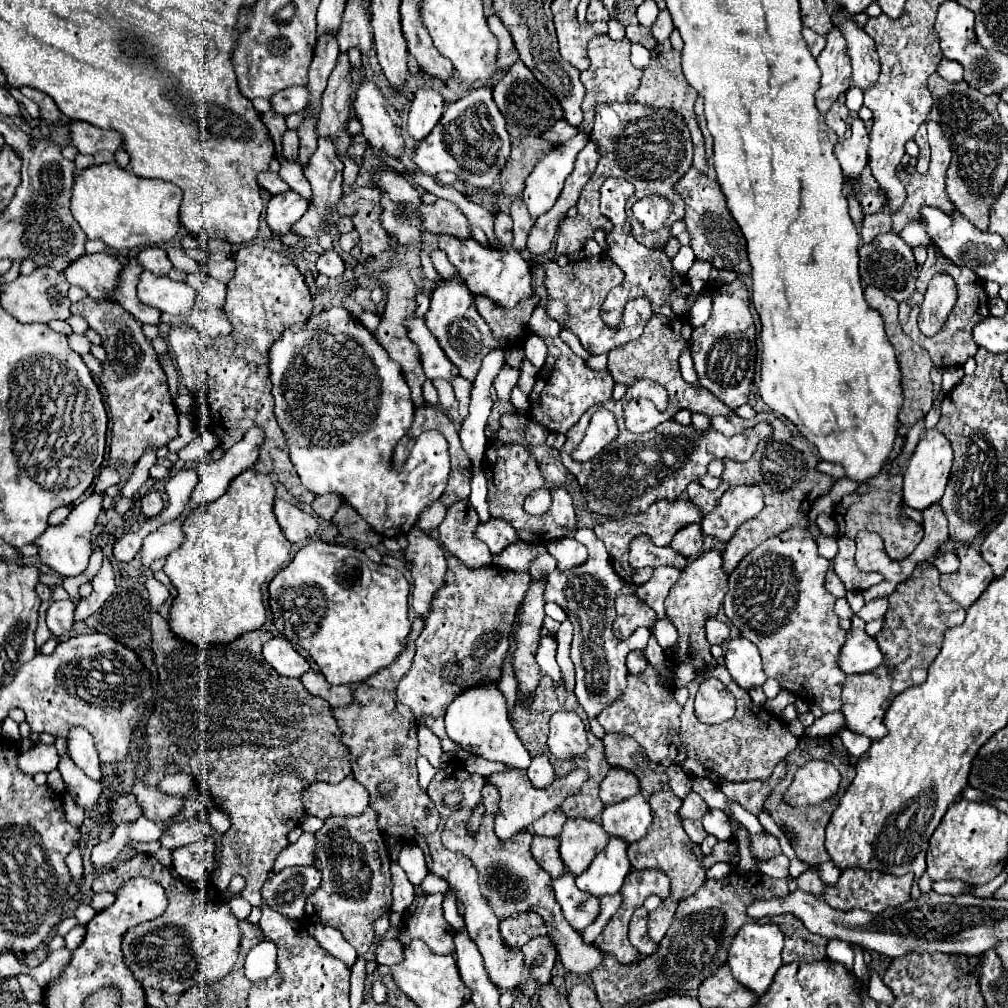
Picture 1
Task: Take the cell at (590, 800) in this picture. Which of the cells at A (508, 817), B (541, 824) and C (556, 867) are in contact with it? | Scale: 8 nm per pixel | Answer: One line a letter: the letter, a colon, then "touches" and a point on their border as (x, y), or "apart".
A: touches (574, 793)
B: touches (563, 812)
C: apart

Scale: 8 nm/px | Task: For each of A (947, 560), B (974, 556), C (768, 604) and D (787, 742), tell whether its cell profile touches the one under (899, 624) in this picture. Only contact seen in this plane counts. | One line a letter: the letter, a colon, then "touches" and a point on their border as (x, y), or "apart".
A: touches (934, 567)
B: touches (949, 595)
C: touches (841, 692)
D: apart

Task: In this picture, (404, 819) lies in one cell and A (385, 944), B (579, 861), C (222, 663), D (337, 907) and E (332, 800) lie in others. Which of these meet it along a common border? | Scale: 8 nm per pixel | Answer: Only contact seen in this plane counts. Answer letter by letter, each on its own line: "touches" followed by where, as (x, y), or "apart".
A: apart
B: apart
C: touches (341, 740)
D: touches (377, 820)
E: touches (363, 787)

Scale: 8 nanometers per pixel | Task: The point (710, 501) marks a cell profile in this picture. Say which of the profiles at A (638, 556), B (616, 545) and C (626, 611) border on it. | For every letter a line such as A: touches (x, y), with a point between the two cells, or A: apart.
A: apart
B: touches (697, 506)
C: apart

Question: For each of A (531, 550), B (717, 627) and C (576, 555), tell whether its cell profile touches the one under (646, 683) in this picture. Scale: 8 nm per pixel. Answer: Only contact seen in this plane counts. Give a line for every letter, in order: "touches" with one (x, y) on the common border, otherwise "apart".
A: touches (616, 697)
B: apart
C: apart

